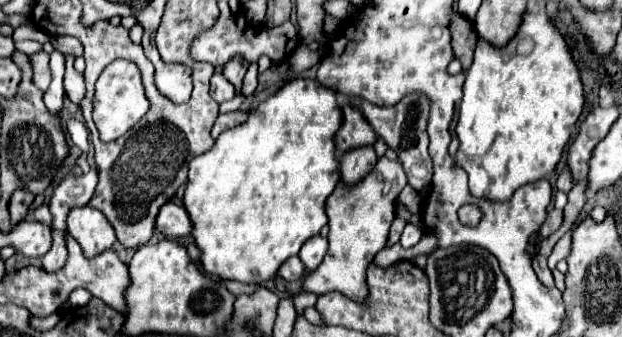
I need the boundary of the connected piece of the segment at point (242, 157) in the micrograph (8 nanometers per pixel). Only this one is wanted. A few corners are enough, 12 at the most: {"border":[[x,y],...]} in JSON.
{"border":[[294,78],[190,162],[202,266],[260,284],[328,222],[336,90]]}

